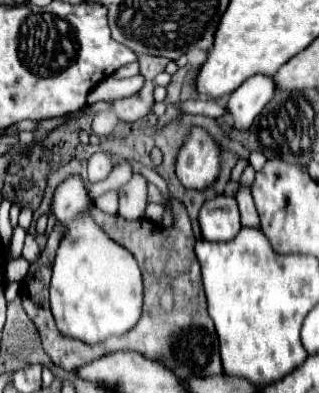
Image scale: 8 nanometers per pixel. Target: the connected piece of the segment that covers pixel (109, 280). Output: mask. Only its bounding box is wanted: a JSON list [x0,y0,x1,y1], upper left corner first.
[51,177,143,343]

